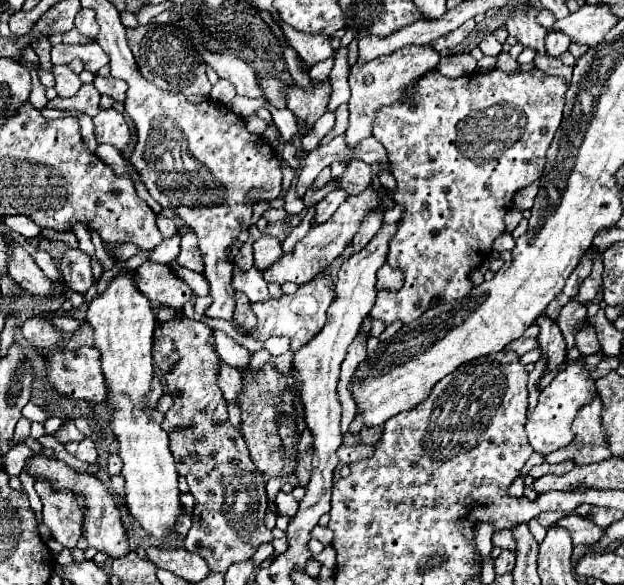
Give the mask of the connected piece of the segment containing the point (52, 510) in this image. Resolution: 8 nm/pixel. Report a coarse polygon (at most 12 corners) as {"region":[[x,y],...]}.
{"region":[[47,480],[35,490],[51,536],[75,548],[83,512],[69,490]]}

